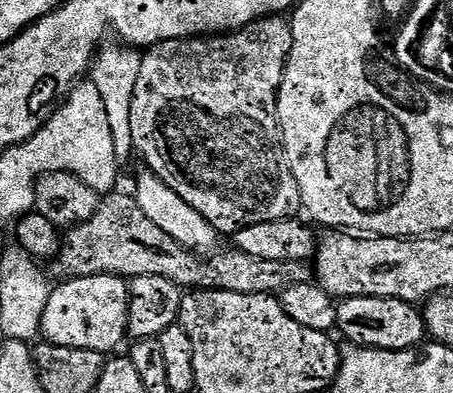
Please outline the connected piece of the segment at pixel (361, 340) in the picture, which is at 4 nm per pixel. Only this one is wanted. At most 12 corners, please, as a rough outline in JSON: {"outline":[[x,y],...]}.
{"outline":[[346,297],[336,332],[362,349],[403,351],[426,340],[416,304]]}

